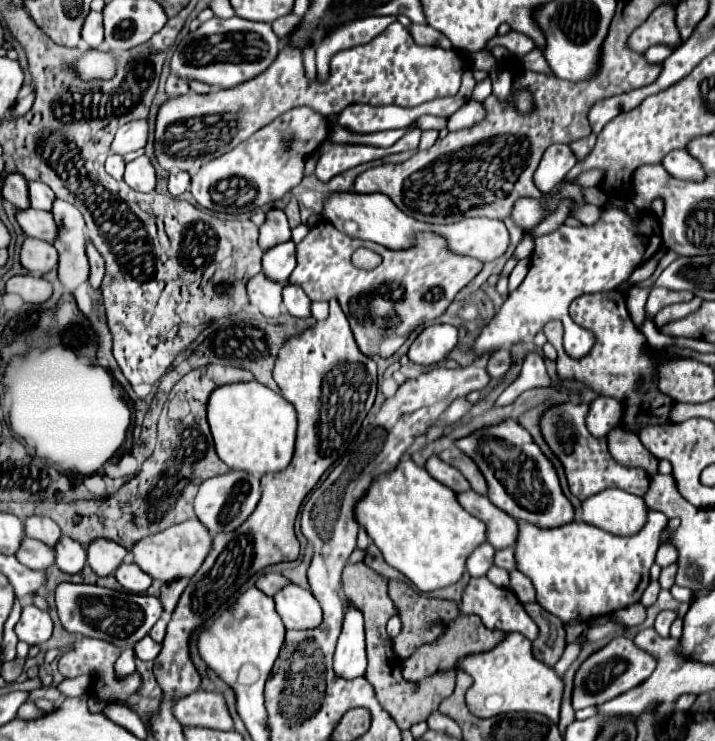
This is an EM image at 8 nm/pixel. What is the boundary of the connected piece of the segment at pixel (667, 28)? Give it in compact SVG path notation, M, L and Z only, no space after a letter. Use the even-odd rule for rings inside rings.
M662 5L650 15L646 21L632 33L630 47L638 53L644 53L648 47L658 43L670 43L676 45L680 35L675 24L675 7Z

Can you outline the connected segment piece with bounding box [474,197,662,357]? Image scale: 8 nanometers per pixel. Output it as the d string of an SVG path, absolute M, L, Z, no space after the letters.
M612 197L610 205L600 207L600 211L602 215L598 223L590 227L560 225L556 231L536 237L530 271L522 285L508 295L496 317L482 329L474 345L478 355L486 357L500 347L532 341L534 335L552 319L562 321L563 346L568 355L584 357L592 349L594 335L570 319L570 303L586 293L600 293L620 287L624 281L628 281L634 267L648 261L662 247L660 223L652 213L642 211L634 219L626 213L626 201L618 197Z

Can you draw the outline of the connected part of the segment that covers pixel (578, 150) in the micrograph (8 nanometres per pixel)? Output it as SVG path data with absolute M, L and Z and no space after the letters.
M592 133L592 135L588 135L586 139L578 139L576 143L572 143L572 145L570 145L570 149L574 151L576 159L578 159L578 161L582 161L582 159L586 159L586 155L590 155L590 151L592 151L594 143L596 143L596 135Z

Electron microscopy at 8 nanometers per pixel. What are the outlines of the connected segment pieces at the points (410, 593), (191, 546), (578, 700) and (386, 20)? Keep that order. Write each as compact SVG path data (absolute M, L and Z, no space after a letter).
M388 581L388 595L394 601L394 605L398 607L398 617L402 621L400 633L396 635L396 639L392 639L392 649L400 659L410 657L416 651L416 647L436 641L438 635L444 633L448 621L452 621L460 615L460 609L454 601L434 599L434 597L418 597L416 591L402 581Z
M188 519L174 527L168 527L166 531L140 539L138 543L134 543L130 553L132 553L132 561L144 573L148 573L152 579L158 579L162 583L170 583L180 577L192 577L204 563L206 555L210 553L210 547L212 547L210 531L206 531L206 527L198 519Z
M624 635L614 637L608 645L604 645L596 653L592 653L578 667L578 671L574 675L574 689L572 689L574 711L590 707L590 705L602 705L602 703L614 699L616 695L622 695L622 693L634 689L636 685L644 683L652 675L654 667L656 667L656 657L652 657L650 653L636 647L634 641L630 641Z
M370 17L370 19L360 19L354 23L344 23L342 27L334 27L326 39L316 49L316 67L318 67L318 77L326 79L328 75L328 61L334 53L342 49L350 49L354 45L366 45L370 43L376 35L380 35L390 23L394 23L396 17Z

